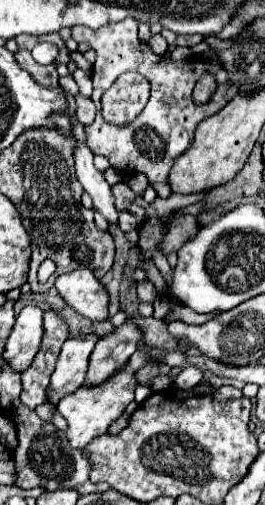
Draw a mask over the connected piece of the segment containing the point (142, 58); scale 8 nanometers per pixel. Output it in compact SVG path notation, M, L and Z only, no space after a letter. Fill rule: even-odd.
M129 16L127 20L121 20L115 24L105 24L103 28L97 28L97 30L83 28L83 26L71 28L73 38L77 42L89 42L97 54L95 64L93 64L93 74L91 74L91 80L93 80L91 100L97 106L97 114L95 114L95 120L89 126L85 126L85 138L87 138L87 146L91 148L93 154L105 156L115 170L145 174L149 184L155 188L157 196L167 198L171 194L171 188L167 184L167 174L171 170L171 162L175 162L175 158L187 150L187 146L193 140L193 132L195 132L197 124L203 118L219 112L227 102L231 102L231 98L235 98L235 94L237 94L237 88L235 86L231 88L229 84L225 84L227 72L219 64L211 64L211 60L191 56L183 62L175 62L171 58L153 54L149 44L143 44L139 40L137 26L139 26L139 22L131 20L131 16ZM127 70L137 70L151 82L151 98L133 122L127 122L123 126L109 124L101 116L101 94L115 82L115 78L121 72L127 72ZM205 72L211 72L217 80L221 80L221 88L215 90L215 94L211 96L211 100L207 104L195 106L192 98L193 88Z

